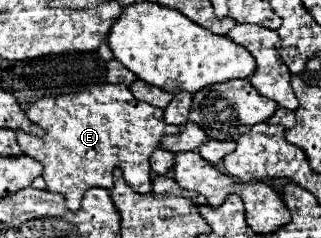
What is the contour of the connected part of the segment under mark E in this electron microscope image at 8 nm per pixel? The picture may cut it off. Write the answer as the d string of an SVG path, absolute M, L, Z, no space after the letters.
M96 84L90 86L88 90L76 92L76 94L66 94L66 96L56 96L56 98L42 98L34 102L28 110L26 116L42 126L46 130L46 136L34 138L28 136L26 132L16 132L18 144L22 152L34 160L40 160L44 166L44 180L50 192L58 192L64 196L66 206L76 212L80 210L82 196L88 188L106 188L110 190L112 184L112 172L114 168L120 168L124 172L126 182L130 184L132 190L140 194L150 194L152 192L152 170L150 170L150 154L160 146L162 136L166 134L178 134L180 126L170 126L164 122L162 116L164 110L152 108L150 104L140 104L124 84Z

